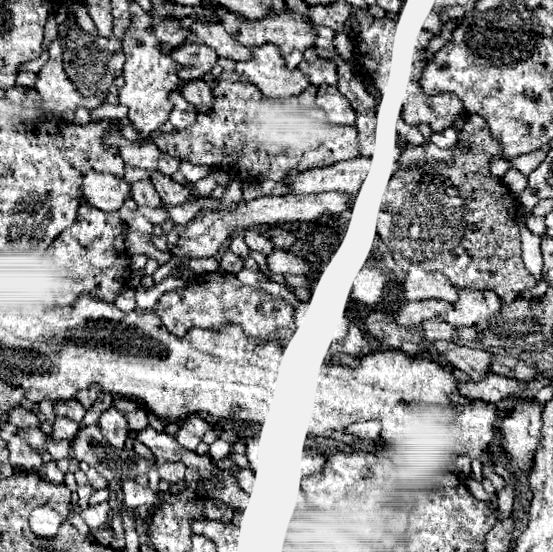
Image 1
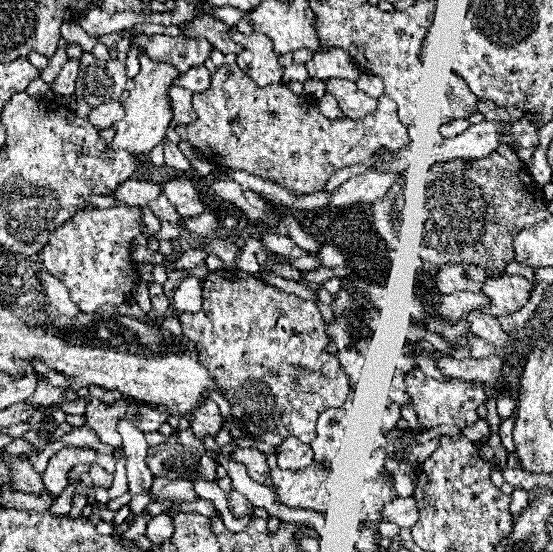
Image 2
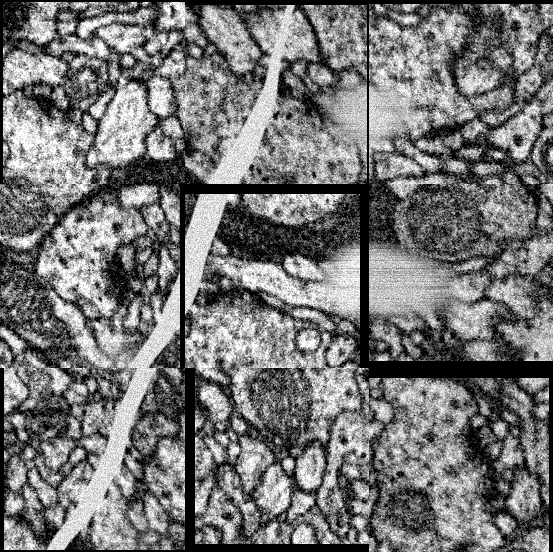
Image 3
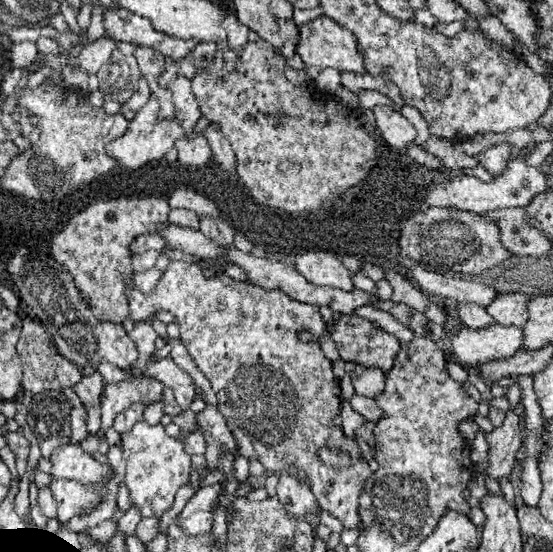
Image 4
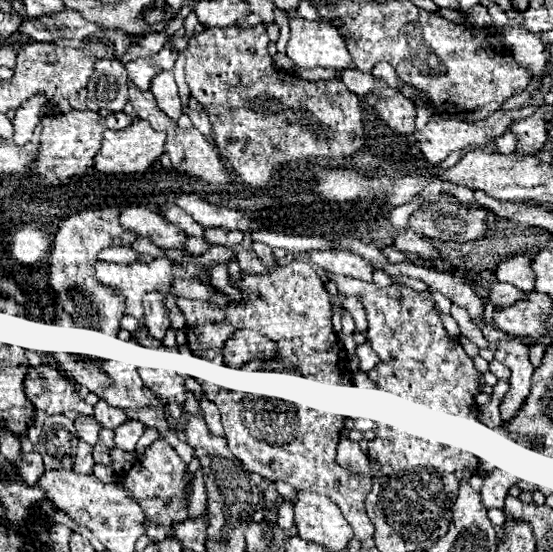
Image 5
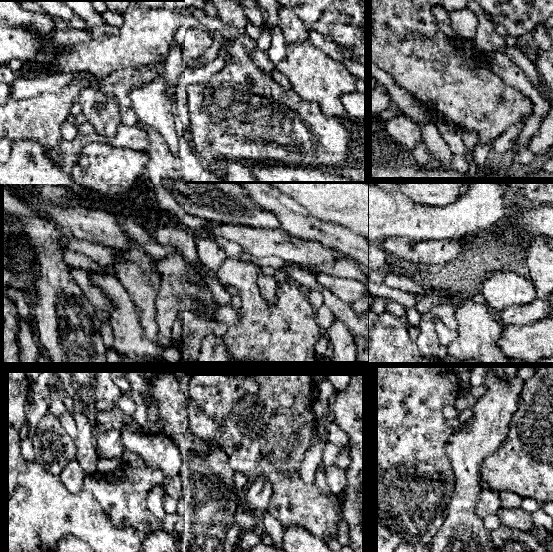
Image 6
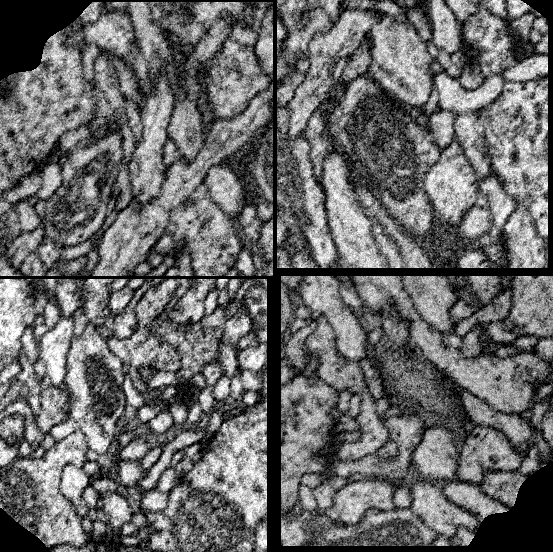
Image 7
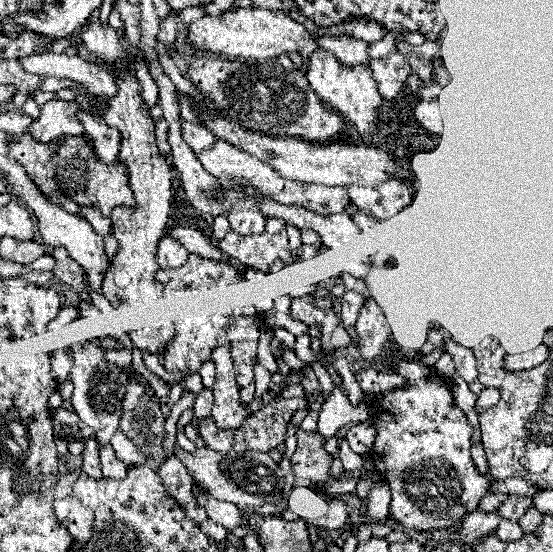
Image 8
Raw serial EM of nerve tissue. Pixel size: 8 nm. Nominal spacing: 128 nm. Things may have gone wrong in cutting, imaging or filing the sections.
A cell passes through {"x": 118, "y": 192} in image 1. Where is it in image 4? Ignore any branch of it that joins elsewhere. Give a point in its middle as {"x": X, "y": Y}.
{"x": 182, "y": 199}

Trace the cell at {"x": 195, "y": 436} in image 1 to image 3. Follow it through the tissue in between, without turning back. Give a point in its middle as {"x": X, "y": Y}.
{"x": 218, "y": 405}

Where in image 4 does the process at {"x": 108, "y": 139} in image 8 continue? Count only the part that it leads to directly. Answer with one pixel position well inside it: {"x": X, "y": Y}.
{"x": 119, "y": 79}

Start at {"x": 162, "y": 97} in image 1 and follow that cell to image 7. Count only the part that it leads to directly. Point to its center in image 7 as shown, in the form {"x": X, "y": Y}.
{"x": 231, "y": 80}

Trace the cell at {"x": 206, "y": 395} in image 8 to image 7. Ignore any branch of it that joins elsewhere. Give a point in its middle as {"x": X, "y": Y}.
{"x": 117, "y": 304}

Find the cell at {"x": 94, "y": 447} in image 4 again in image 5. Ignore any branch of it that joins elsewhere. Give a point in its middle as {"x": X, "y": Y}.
{"x": 101, "y": 452}

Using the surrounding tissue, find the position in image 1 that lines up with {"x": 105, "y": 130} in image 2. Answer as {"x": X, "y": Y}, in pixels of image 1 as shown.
{"x": 96, "y": 132}

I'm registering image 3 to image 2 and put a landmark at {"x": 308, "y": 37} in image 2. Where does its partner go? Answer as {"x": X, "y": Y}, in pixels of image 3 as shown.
{"x": 304, "y": 40}

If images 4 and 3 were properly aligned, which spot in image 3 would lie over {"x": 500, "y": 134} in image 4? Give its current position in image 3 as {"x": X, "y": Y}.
{"x": 487, "y": 123}

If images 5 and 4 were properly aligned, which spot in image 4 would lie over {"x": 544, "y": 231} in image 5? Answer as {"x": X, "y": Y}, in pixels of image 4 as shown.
{"x": 542, "y": 266}

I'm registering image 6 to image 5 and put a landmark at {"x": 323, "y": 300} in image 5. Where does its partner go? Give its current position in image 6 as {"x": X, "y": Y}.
{"x": 308, "y": 315}

